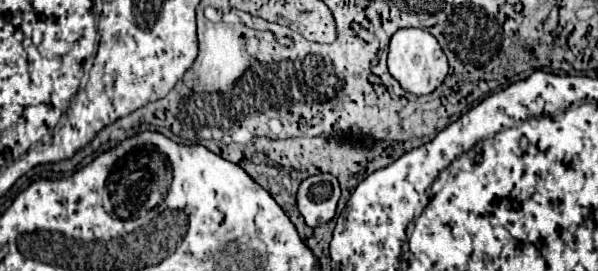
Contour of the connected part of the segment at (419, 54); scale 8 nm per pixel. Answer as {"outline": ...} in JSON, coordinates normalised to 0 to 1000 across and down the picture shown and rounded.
{"outline":[[[669,103],[652,140],[649,258],[676,332],[706,354],[706,347],[719,347],[726,325],[732,325],[742,303],[749,273],[749,229],[746,229],[746,199],[739,192],[736,162],[719,118],[699,103]]]}

